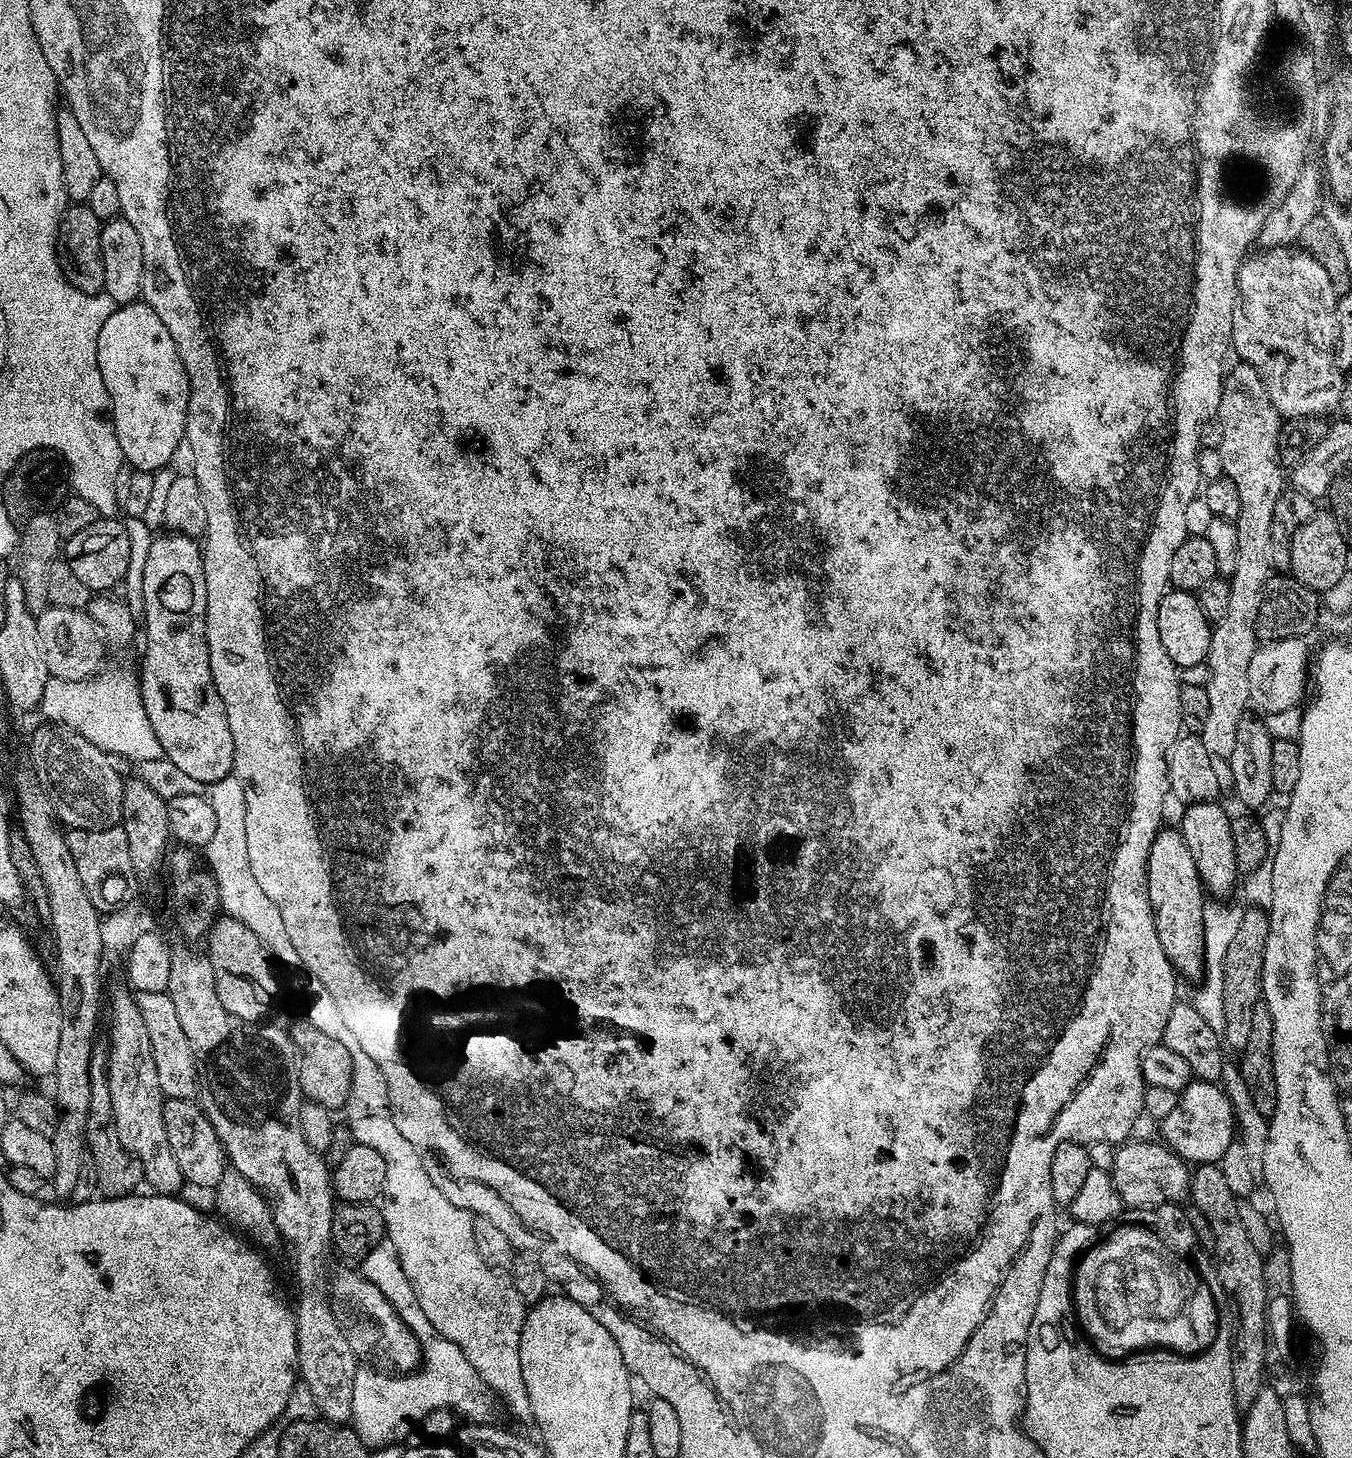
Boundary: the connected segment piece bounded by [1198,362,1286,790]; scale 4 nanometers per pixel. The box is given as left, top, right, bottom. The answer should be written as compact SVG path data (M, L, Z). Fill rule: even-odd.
M1236 362L1227 369L1220 405L1216 411L1220 420L1218 449L1224 467L1223 475L1229 476L1238 486L1238 518L1234 521L1238 530L1238 562L1234 566L1229 584L1229 602L1226 614L1215 621L1210 650L1206 661L1210 694L1210 711L1206 726L1199 732L1206 754L1214 765L1214 775L1222 790L1232 787L1230 754L1234 754L1234 738L1238 734L1238 722L1246 715L1250 704L1250 658L1258 647L1256 619L1258 602L1262 602L1264 583L1274 575L1270 554L1270 525L1274 519L1274 506L1286 488L1286 472L1280 466L1278 438L1282 434L1282 417L1270 402L1266 386L1253 364Z

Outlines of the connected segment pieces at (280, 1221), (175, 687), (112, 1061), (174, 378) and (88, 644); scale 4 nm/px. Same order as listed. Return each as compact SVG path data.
M176 948L172 961L170 962L170 982L168 983L168 997L174 1002L174 1010L178 1010L178 1022L182 1022L182 1034L186 1034L186 1042L192 1051L192 1059L196 1062L196 1074L198 1077L198 1103L208 1115L208 1120L214 1126L218 1138L224 1147L224 1154L228 1157L228 1163L235 1171L241 1172L250 1183L256 1187L264 1199L272 1206L272 1220L276 1223L276 1229L281 1237L288 1239L288 1244L292 1247L292 1264L296 1267L296 1284L298 1286L298 1300L294 1302L294 1315L296 1317L296 1341L299 1348L298 1372L301 1381L305 1384L312 1395L314 1395L317 1411L319 1415L329 1423L349 1423L353 1412L354 1400L354 1378L360 1367L358 1357L350 1349L350 1342L347 1341L345 1332L340 1326L340 1321L336 1317L335 1305L331 1298L330 1272L328 1276L328 1263L334 1257L334 1245L332 1243L332 1213L334 1211L334 1189L330 1169L325 1157L319 1152L315 1152L306 1142L302 1134L300 1125L300 1106L302 1103L302 1093L300 1090L300 1069L296 1058L296 1048L292 1044L291 1035L284 1032L272 1022L263 1024L251 1024L226 1010L222 1002L218 1002L218 990L214 982L214 970L212 963L203 955L195 956L188 948Z
M179 534L157 535L146 557L146 571L142 577L144 615L144 661L138 667L142 704L150 718L151 729L162 744L165 757L174 762L195 781L218 782L234 772L234 738L230 734L230 722L226 722L226 710L218 690L214 690L214 678L210 674L210 654L206 642L206 574L201 545L191 536Z
M122 983L110 994L110 1042L108 1041L107 1085L110 1088L112 1121L118 1142L134 1158L142 1162L144 1184L161 1196L176 1196L186 1181L166 1139L166 1118L162 1086L158 1086L158 1070L154 1067L154 1050L150 1050L150 1034L142 1022L135 995Z
M137 302L121 304L106 318L98 333L98 368L108 387L112 425L118 434L118 446L125 461L138 470L156 473L169 467L184 444L184 427L188 412L188 375L182 358L178 358L178 346L170 338L170 330L162 326L162 318L148 304Z
M49 606L37 615L38 638L42 658L46 658L49 677L64 680L87 680L101 671L106 639L99 625L87 611L78 608L57 608Z

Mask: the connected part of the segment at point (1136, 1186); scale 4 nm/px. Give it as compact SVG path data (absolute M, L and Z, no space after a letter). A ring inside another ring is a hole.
M1129 1139L1121 1143L1115 1149L1113 1166L1111 1168L1112 1181L1120 1195L1121 1205L1125 1209L1135 1210L1138 1208L1157 1208L1160 1204L1180 1204L1189 1199L1192 1191L1193 1169L1184 1165L1184 1160L1180 1156L1175 1156L1173 1149L1163 1142L1155 1144L1152 1140Z

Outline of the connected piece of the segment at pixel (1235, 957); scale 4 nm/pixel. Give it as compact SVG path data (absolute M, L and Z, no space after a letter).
M1255 906L1247 907L1242 913L1238 926L1238 933L1230 944L1226 958L1223 962L1223 1043L1241 1052L1246 1046L1250 1036L1251 1017L1254 1014L1254 1006L1263 997L1261 986L1261 972L1264 965L1265 942L1269 936L1268 912Z

